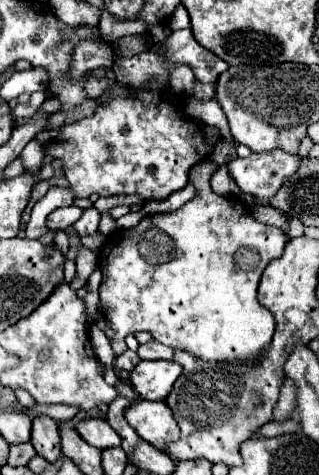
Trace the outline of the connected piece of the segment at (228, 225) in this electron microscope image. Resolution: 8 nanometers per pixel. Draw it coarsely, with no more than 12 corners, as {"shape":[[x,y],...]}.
{"shape":[[198,194],[100,248],[114,354],[138,330],[250,362],[274,334],[258,298],[280,228]]}

